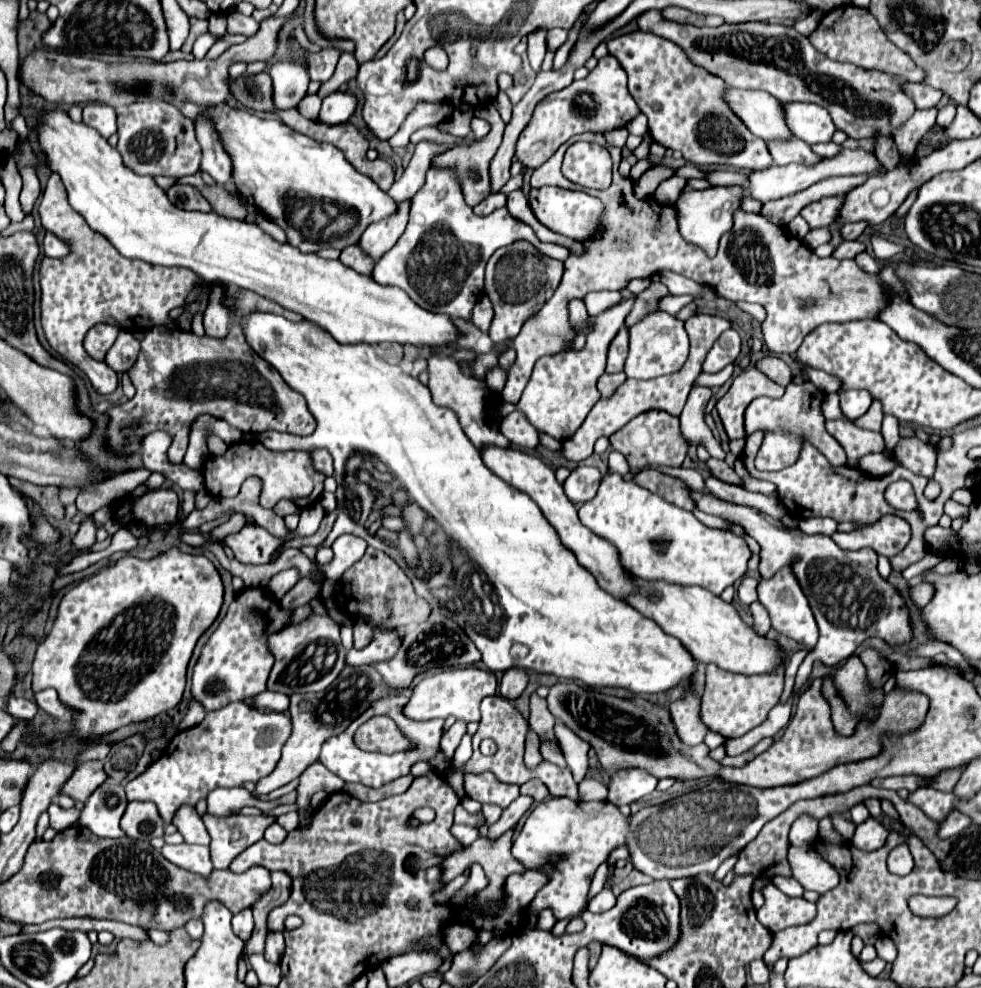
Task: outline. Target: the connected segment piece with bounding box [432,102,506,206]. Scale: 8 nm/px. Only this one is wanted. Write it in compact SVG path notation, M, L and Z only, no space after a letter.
M486 102L486 104L478 106L478 108L476 108L476 116L486 118L486 120L490 122L490 126L492 126L490 134L488 134L486 138L482 138L482 140L474 140L474 142L472 142L470 146L466 146L466 148L450 150L450 152L440 154L440 156L436 156L436 158L432 160L432 164L442 164L442 166L452 166L452 168L456 168L458 180L460 180L460 184L462 184L462 192L464 192L464 198L466 198L466 204L468 204L468 206L476 206L476 204L480 204L488 194L492 194L492 190L490 190L490 186L488 186L488 168L490 168L490 160L494 158L494 152L498 150L498 144L502 142L502 132L504 132L504 128L506 128L504 120L500 118L500 114L498 114L498 110L494 108L492 102Z

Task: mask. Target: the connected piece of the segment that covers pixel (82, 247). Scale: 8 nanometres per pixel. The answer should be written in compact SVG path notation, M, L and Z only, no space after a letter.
M56 174L48 180L38 214L44 230L66 240L70 246L70 254L64 258L44 258L40 262L40 322L44 336L54 352L86 374L100 396L112 394L118 386L118 376L104 361L90 358L84 350L82 342L86 332L100 322L116 324L130 332L142 332L154 326L178 328L178 320L170 318L170 310L184 304L184 298L198 276L188 268L162 268L146 264L144 260L124 258L102 234L94 232L86 220L68 206L64 184Z

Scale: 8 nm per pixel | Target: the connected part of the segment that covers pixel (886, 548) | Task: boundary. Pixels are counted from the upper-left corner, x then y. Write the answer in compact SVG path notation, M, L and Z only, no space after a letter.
M884 516L880 524L876 522L874 526L852 532L836 532L832 534L832 540L844 550L860 550L864 546L870 546L872 550L876 550L876 554L892 558L908 544L910 526L898 516Z

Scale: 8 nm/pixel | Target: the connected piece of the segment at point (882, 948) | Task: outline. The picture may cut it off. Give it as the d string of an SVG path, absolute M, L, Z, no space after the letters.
M878 938L876 952L878 952L878 958L882 958L882 960L894 960L894 946L892 946L890 938Z

